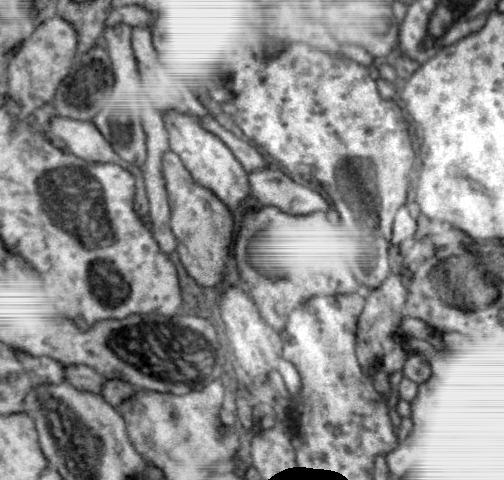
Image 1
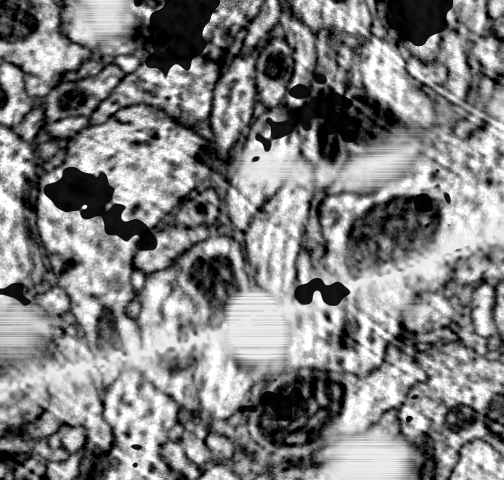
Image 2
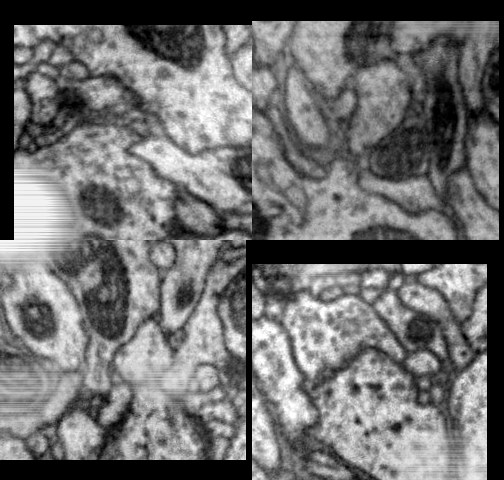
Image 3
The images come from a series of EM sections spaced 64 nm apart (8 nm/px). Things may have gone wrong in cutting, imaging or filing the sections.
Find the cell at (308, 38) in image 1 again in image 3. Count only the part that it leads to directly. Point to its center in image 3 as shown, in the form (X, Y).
(328, 336)

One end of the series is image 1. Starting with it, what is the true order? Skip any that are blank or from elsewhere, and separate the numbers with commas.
1, 2, 3

